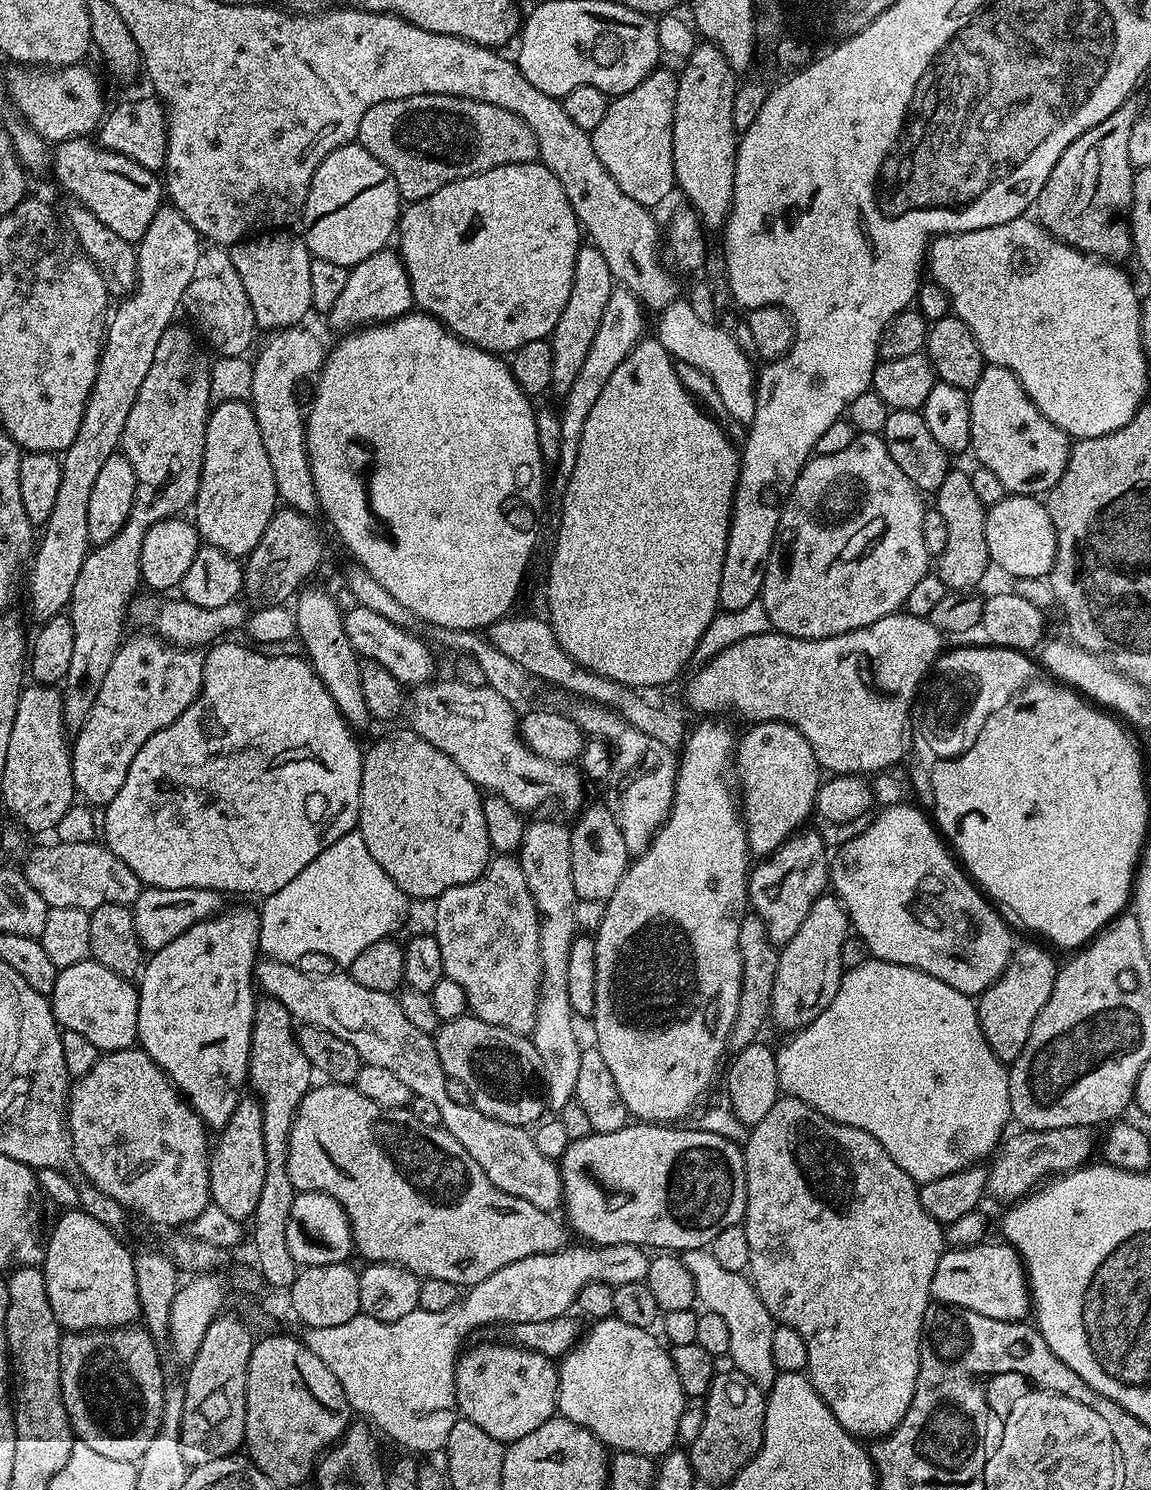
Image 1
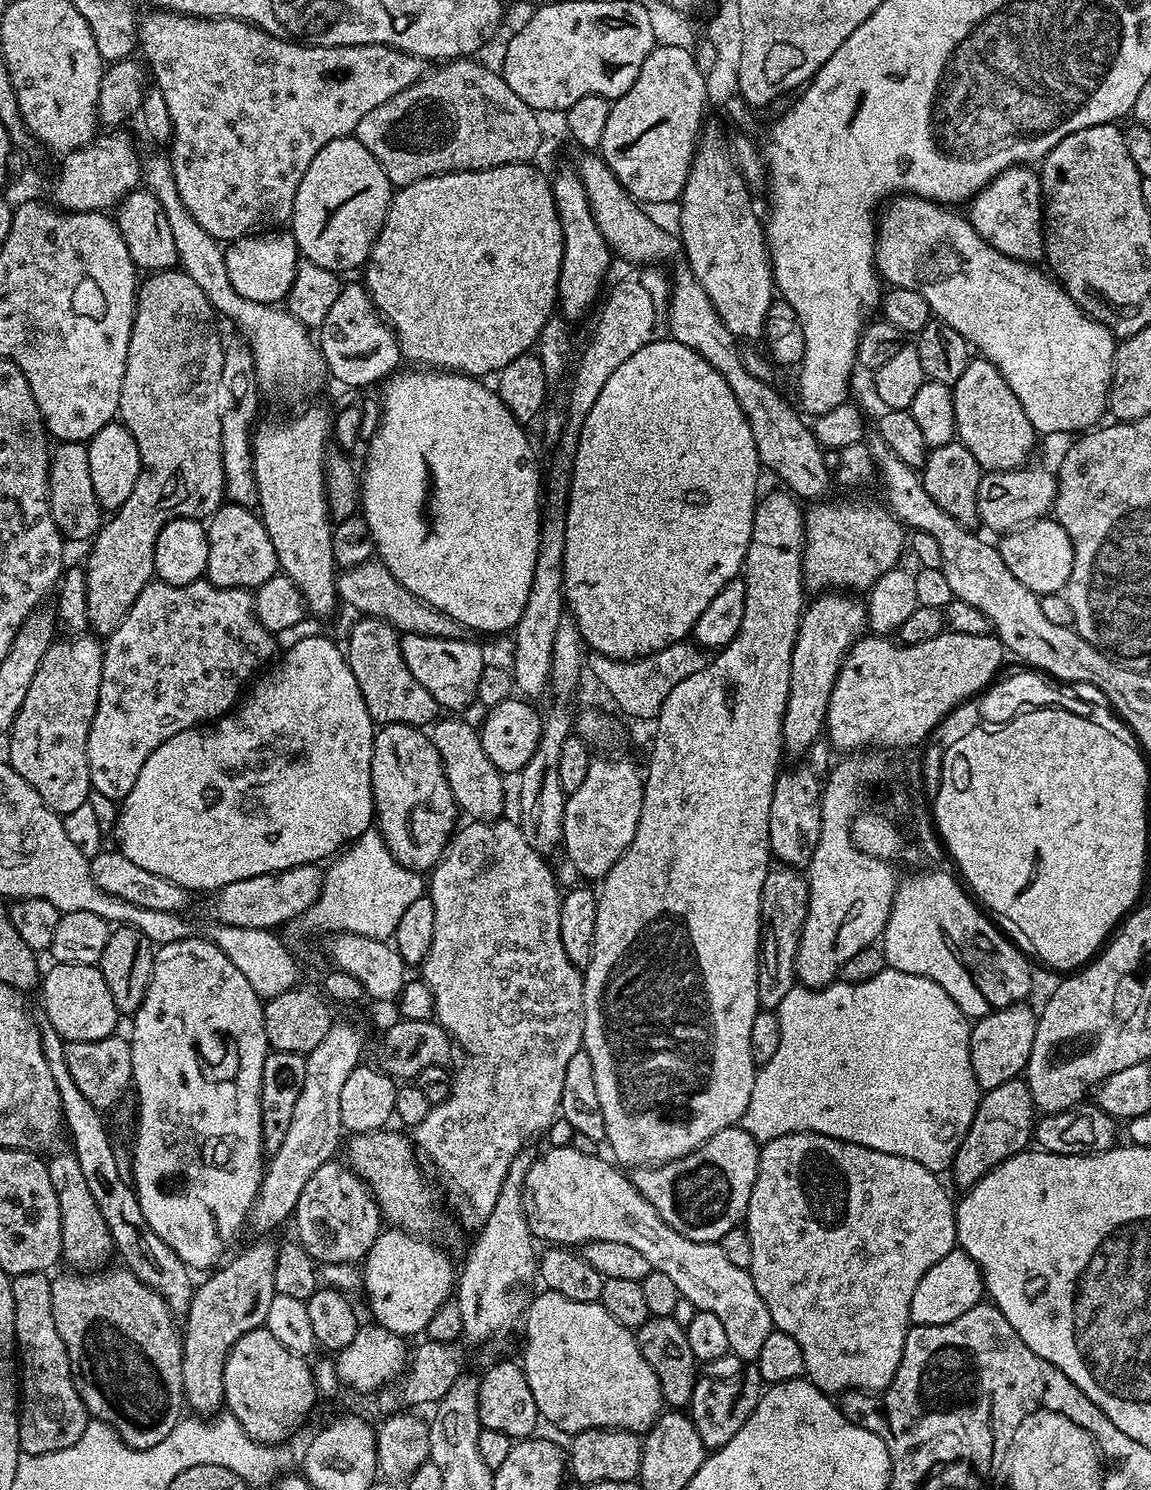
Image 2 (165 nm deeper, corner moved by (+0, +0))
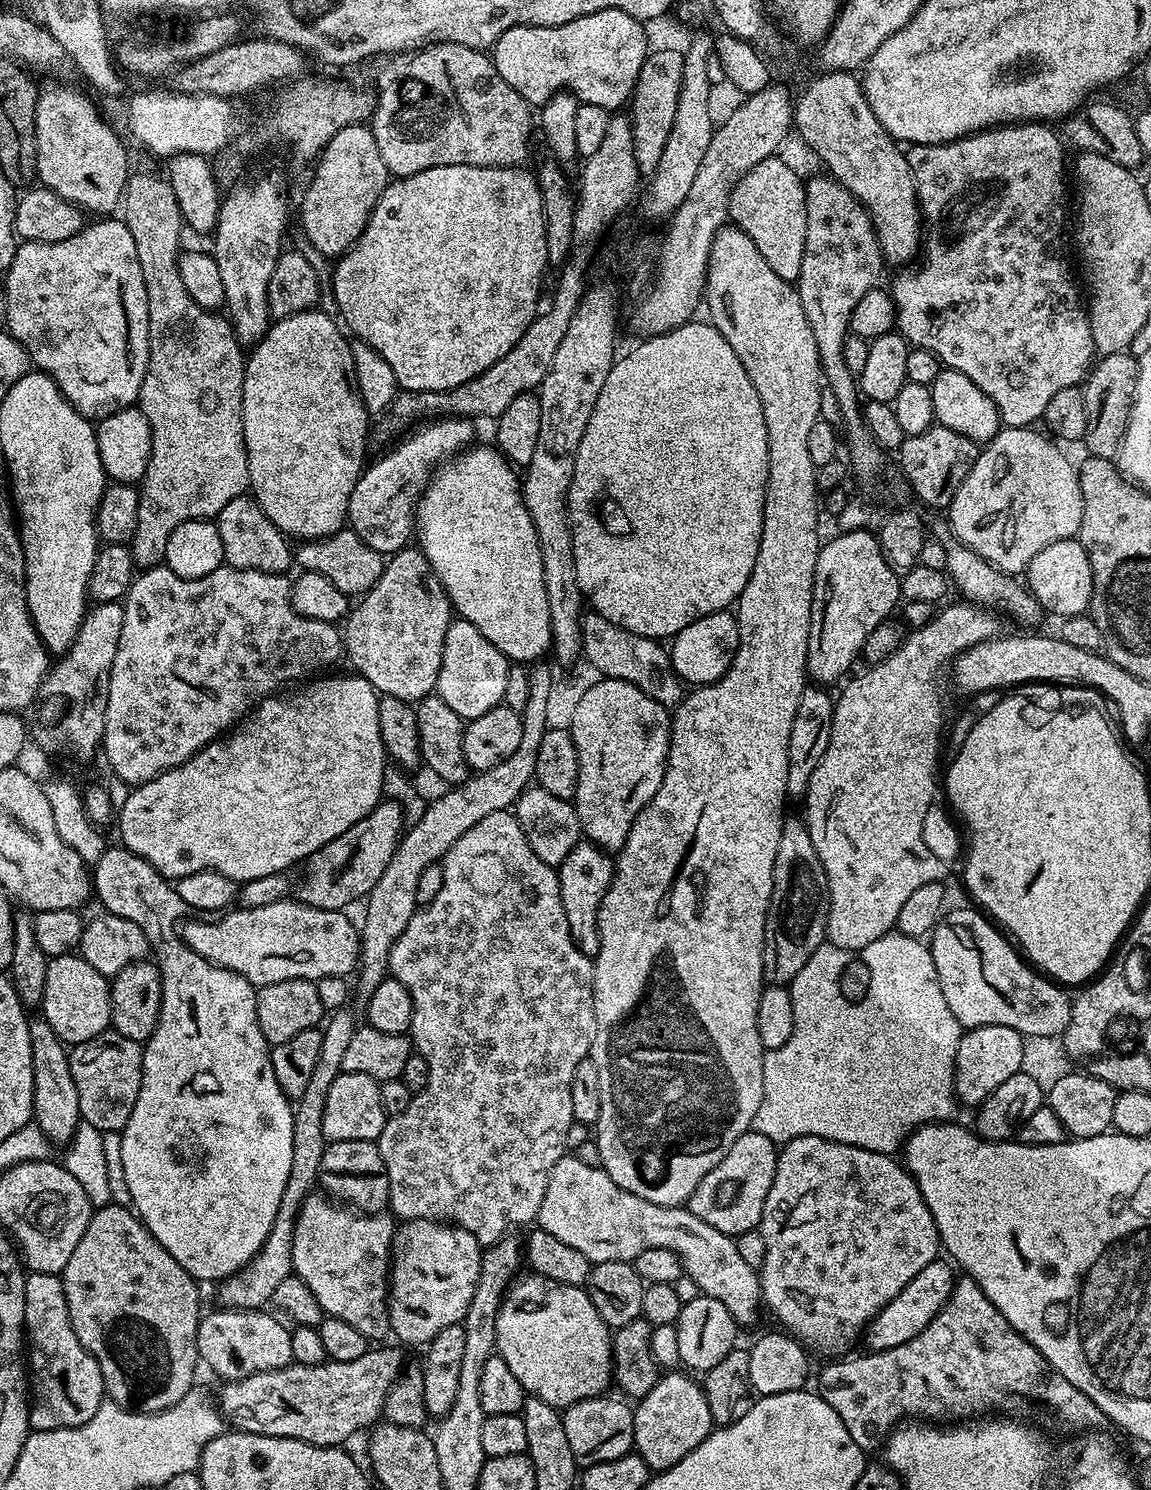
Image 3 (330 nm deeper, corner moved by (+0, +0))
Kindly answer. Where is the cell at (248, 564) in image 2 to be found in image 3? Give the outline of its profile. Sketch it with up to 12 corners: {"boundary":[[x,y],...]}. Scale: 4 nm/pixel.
{"boundary":[[245,494],[214,518],[230,568],[285,575],[289,537]]}

